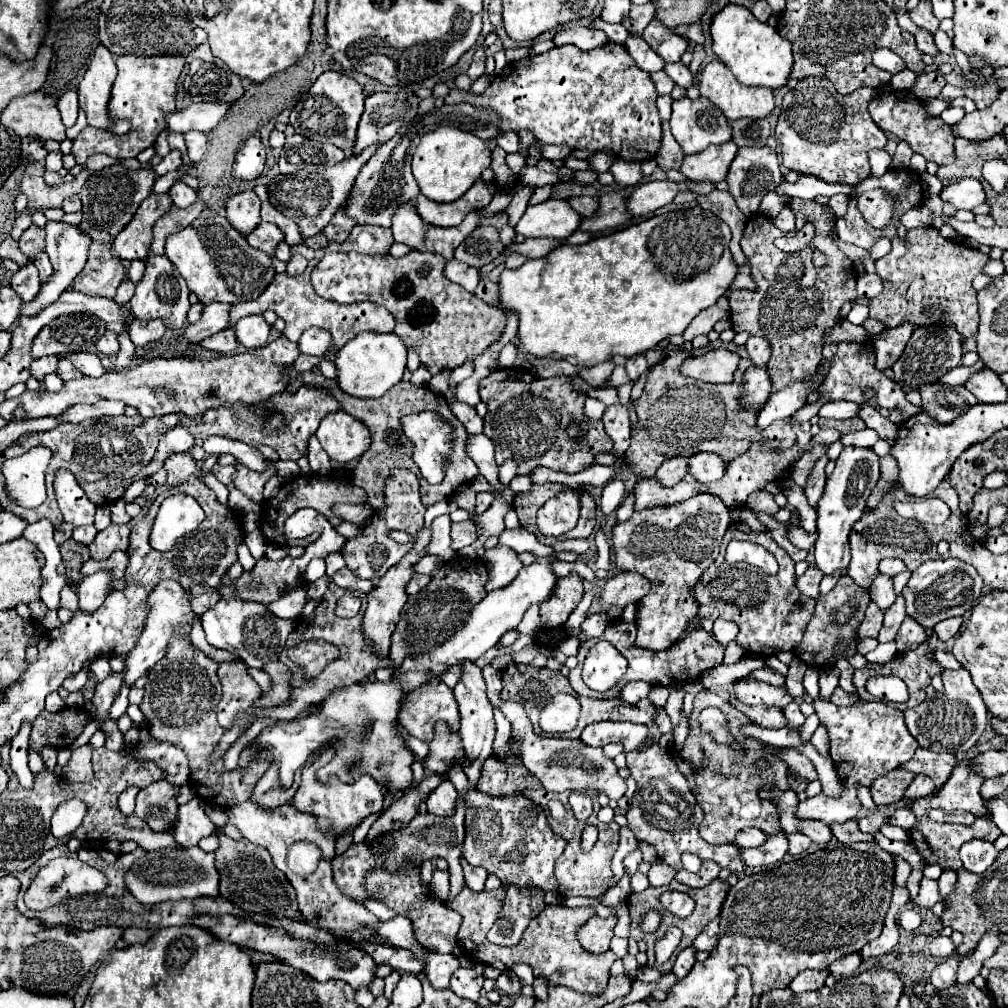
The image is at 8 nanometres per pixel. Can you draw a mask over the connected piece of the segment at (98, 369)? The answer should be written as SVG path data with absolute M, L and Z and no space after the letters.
M72 352L72 354L62 354L66 360L70 360L80 372L84 372L86 376L94 376L98 378L107 370L102 366L98 354L92 352Z

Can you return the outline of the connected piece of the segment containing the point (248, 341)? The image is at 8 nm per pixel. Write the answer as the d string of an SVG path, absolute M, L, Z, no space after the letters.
M246 316L236 324L236 338L244 348L260 348L268 340L270 326L262 316Z

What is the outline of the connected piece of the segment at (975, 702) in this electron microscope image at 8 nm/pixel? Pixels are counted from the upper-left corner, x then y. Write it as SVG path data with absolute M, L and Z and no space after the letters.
M943 668L941 678L946 700L924 700L914 708L906 708L904 710L906 726L922 748L934 752L952 752L952 754L968 752L978 742L980 734L988 724L988 710L984 706L982 694L972 684L972 676L968 670Z

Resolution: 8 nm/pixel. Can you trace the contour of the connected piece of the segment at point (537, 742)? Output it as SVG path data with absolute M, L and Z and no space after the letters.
M487 665L482 669L486 682L487 696L493 707L498 707L512 725L510 734L510 744L516 746L524 758L524 766L542 782L542 786L550 792L564 792L564 790L574 790L574 792L586 792L588 788L598 790L608 794L612 800L620 800L626 792L624 780L618 776L618 770L612 760L608 760L602 754L602 748L590 748L584 746L580 740L568 740L568 738L548 738L548 736L538 736L532 728L532 722L526 716L526 710L522 704L514 701L502 701L500 692L502 689L501 672L492 665Z

